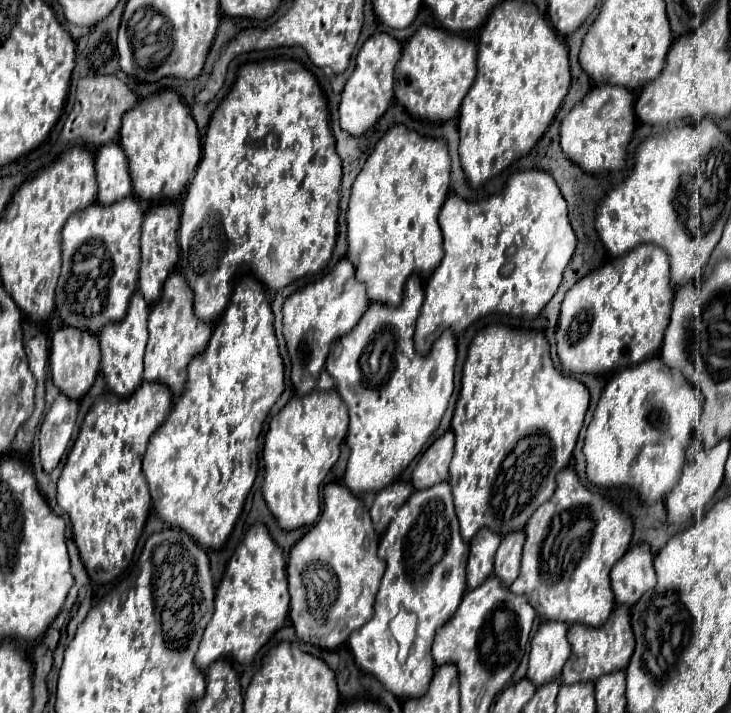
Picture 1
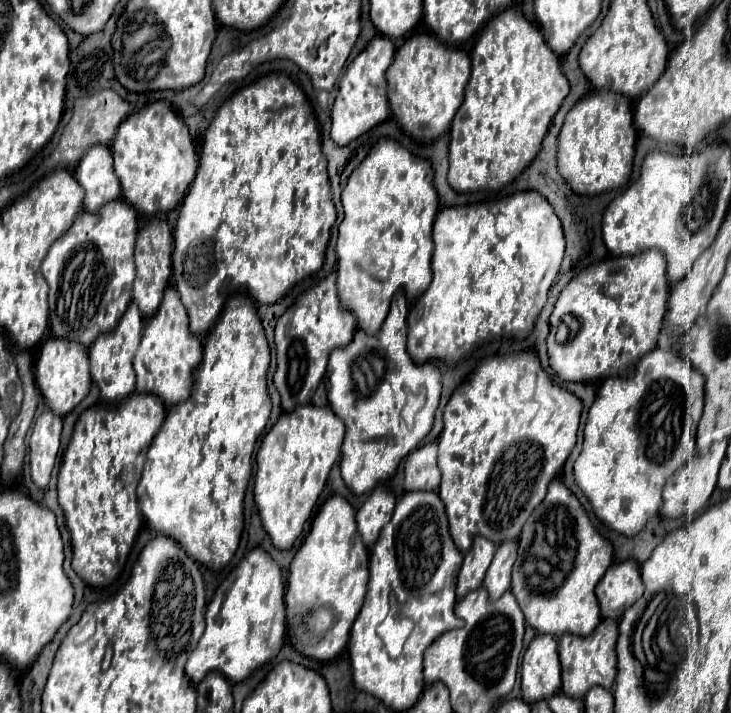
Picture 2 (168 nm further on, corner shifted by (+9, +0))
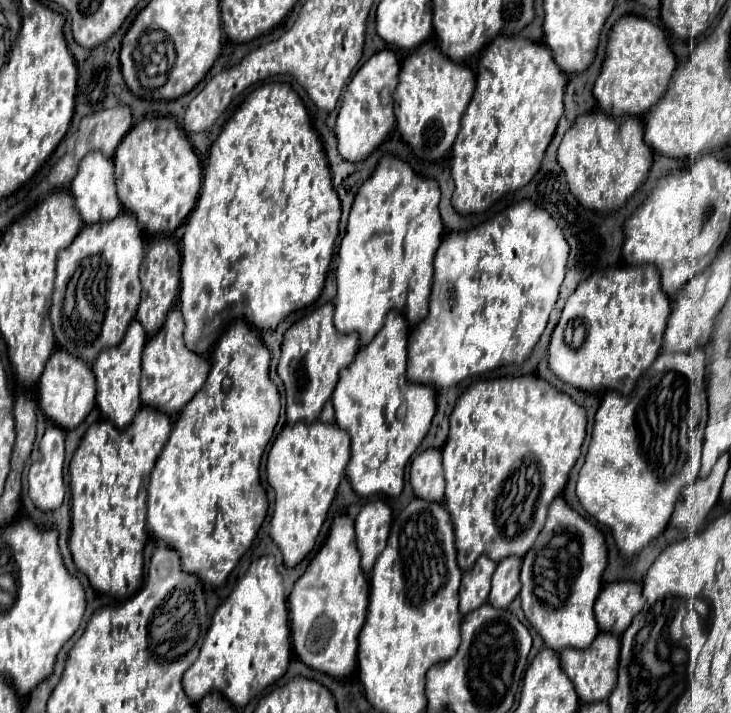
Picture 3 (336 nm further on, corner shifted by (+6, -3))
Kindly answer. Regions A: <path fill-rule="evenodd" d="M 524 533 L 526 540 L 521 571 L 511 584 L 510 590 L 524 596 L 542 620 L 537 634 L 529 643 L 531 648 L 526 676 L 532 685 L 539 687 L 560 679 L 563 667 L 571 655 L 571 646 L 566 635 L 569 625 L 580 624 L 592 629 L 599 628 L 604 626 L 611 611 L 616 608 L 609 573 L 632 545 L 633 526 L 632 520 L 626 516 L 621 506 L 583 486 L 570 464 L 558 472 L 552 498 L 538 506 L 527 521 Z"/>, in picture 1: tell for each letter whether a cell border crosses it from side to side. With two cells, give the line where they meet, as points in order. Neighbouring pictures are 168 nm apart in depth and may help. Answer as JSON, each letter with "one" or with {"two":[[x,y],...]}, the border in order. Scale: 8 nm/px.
{"A":{"two":[[542,620],[564,621],[568,625]]}}

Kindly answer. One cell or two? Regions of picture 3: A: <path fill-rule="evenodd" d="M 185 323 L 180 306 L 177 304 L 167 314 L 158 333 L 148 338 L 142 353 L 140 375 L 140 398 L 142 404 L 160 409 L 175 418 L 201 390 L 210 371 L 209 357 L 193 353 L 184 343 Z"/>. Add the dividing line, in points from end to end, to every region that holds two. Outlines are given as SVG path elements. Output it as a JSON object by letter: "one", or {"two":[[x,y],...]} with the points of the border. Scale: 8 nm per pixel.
{"A":"one"}

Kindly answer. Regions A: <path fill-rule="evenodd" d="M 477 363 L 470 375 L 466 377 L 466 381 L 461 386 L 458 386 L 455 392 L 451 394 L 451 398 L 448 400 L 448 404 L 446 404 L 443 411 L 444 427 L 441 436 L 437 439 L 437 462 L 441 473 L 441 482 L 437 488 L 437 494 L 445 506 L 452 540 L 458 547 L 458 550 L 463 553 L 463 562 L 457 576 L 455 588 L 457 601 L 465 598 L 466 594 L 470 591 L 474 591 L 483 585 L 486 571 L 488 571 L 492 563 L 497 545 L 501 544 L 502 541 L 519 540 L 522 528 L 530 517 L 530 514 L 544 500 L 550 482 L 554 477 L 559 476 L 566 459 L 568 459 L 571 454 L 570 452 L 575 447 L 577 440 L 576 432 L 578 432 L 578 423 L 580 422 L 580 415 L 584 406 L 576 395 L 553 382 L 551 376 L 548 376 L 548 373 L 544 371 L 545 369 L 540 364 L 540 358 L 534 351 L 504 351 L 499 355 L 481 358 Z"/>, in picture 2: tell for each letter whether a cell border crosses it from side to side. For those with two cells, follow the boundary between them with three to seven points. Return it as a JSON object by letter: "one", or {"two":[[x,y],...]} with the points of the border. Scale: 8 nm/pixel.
{"A":{"two":[[496,545],[487,537],[478,534],[472,540],[470,548],[463,553]]}}

